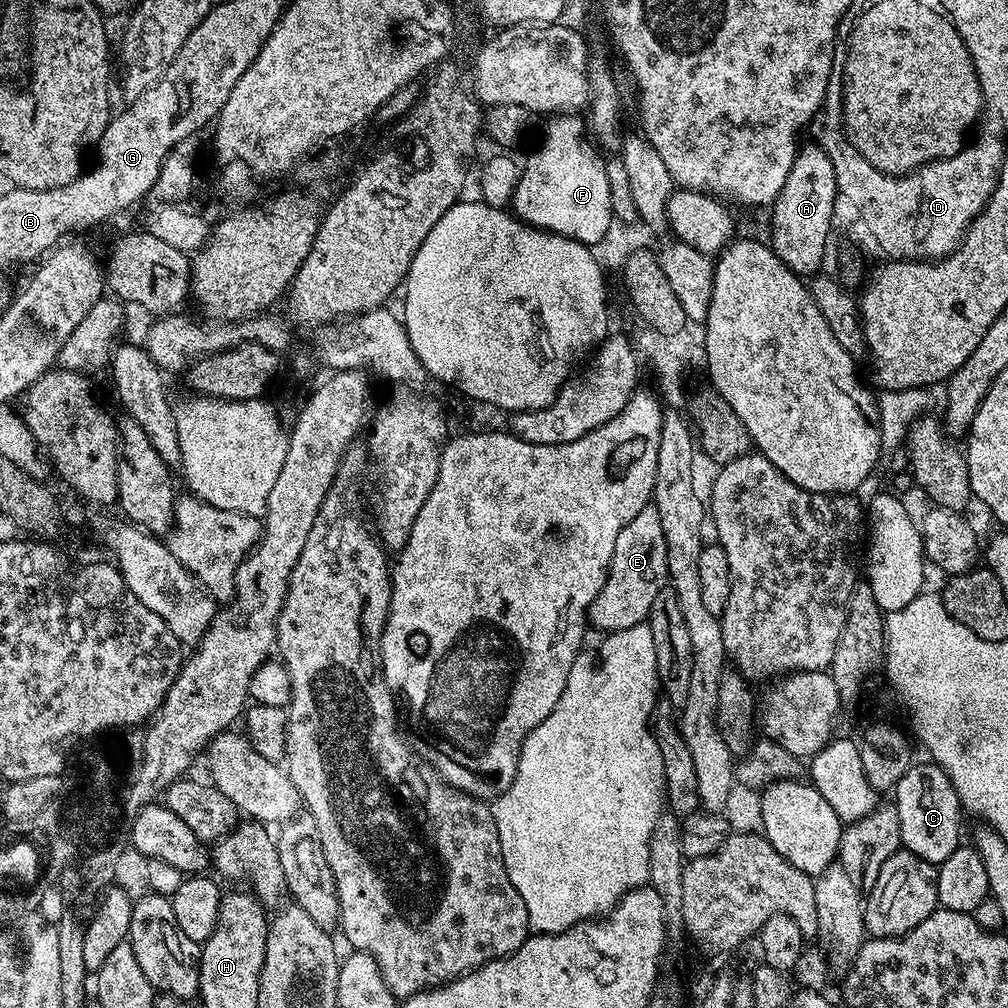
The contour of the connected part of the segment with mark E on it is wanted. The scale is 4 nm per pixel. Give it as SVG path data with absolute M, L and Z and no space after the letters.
M649 506L638 510L638 514L634 514L626 526L622 526L622 534L618 534L604 588L598 598L594 598L588 611L589 625L593 629L596 627L600 634L607 634L645 623L654 606L654 598L658 598L668 583L666 538L662 534L658 510Z

